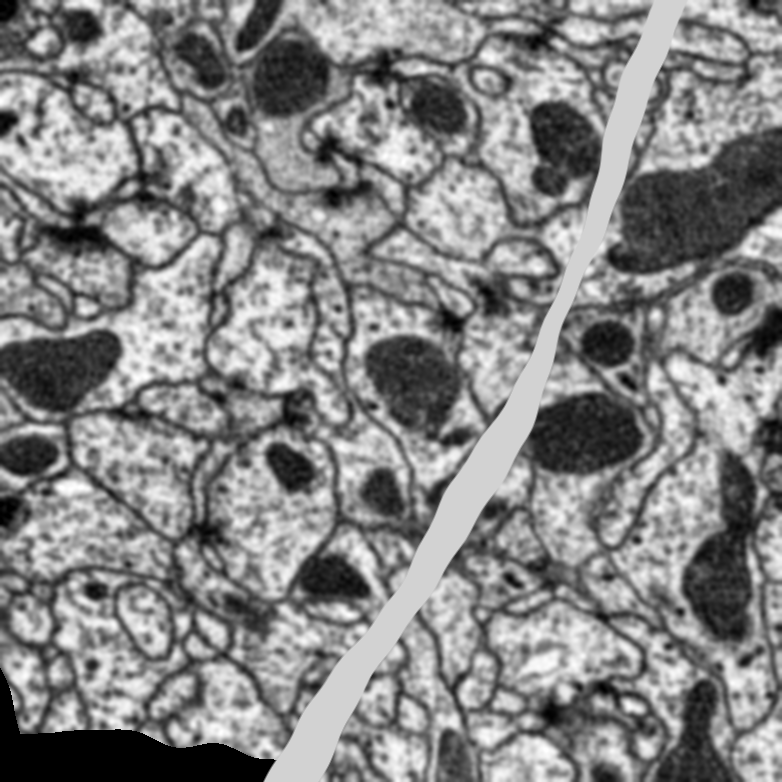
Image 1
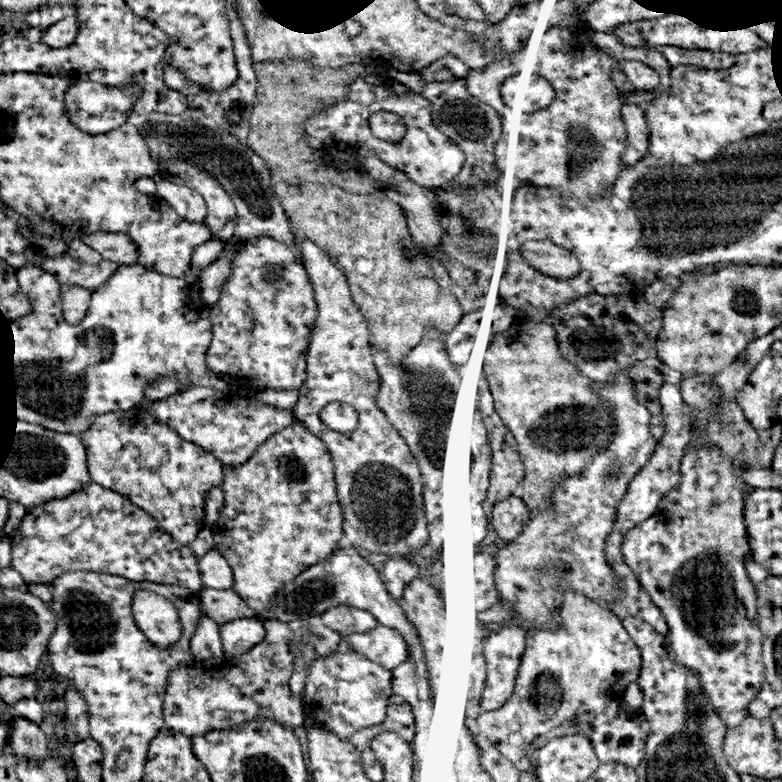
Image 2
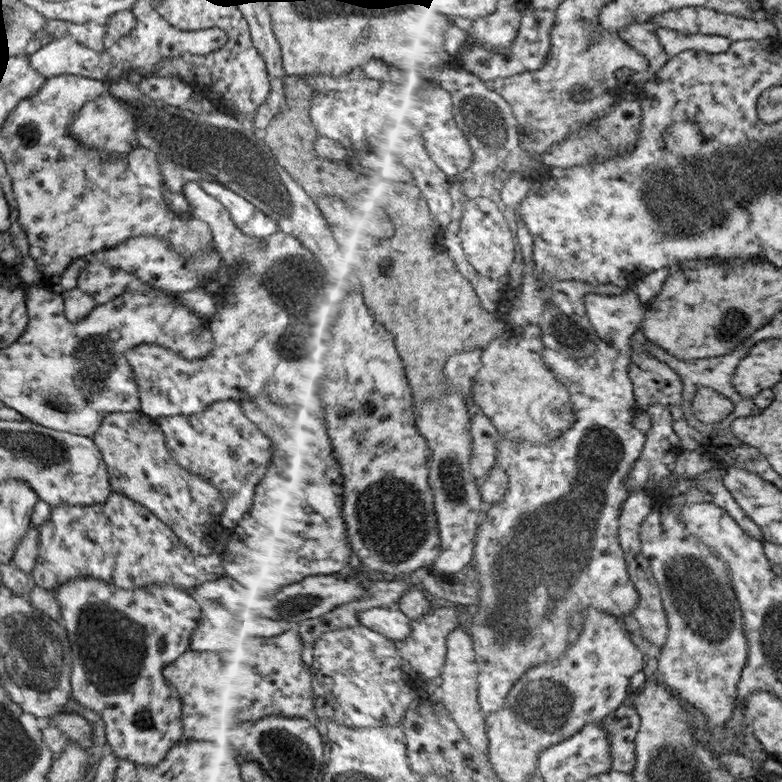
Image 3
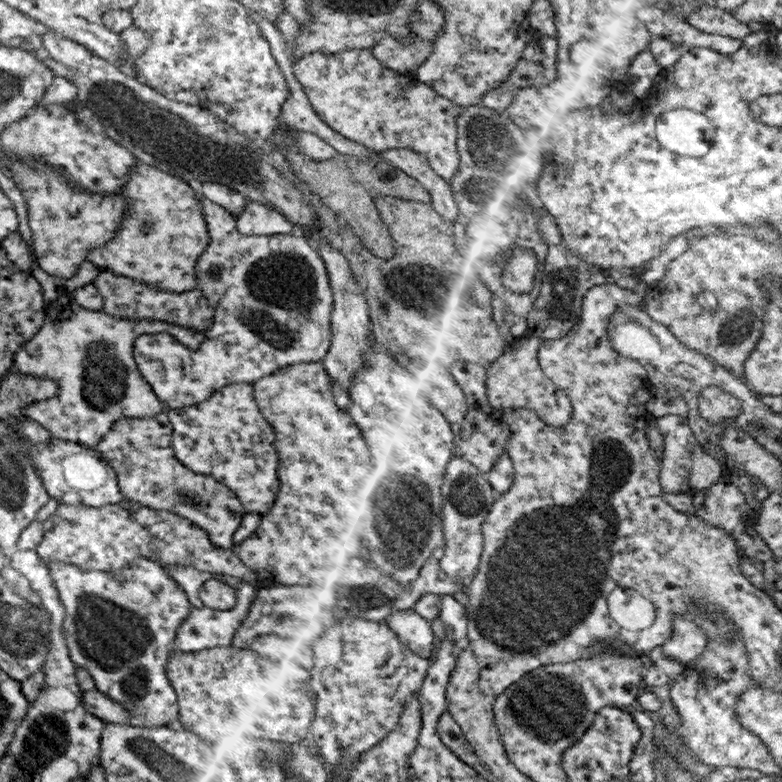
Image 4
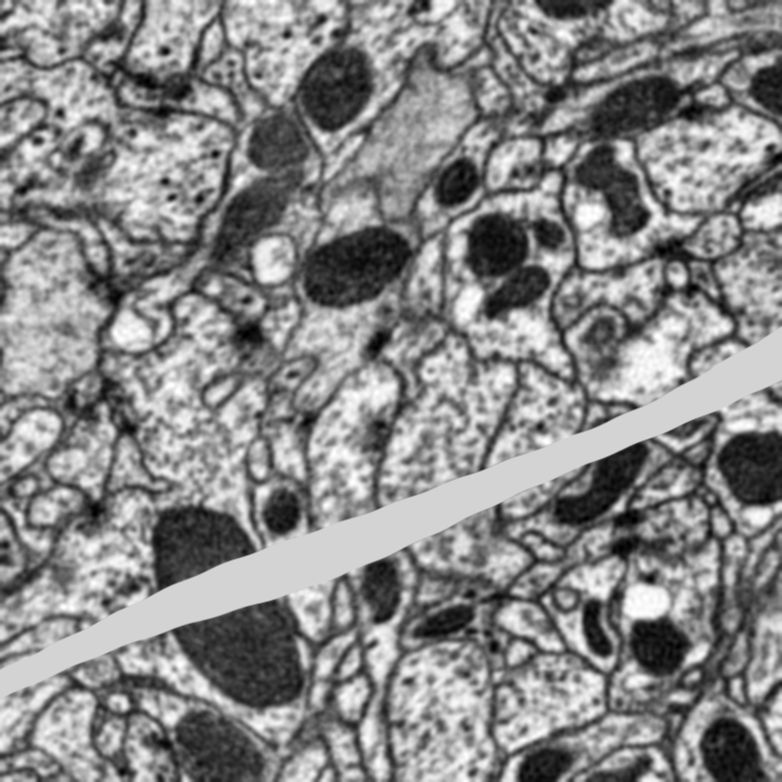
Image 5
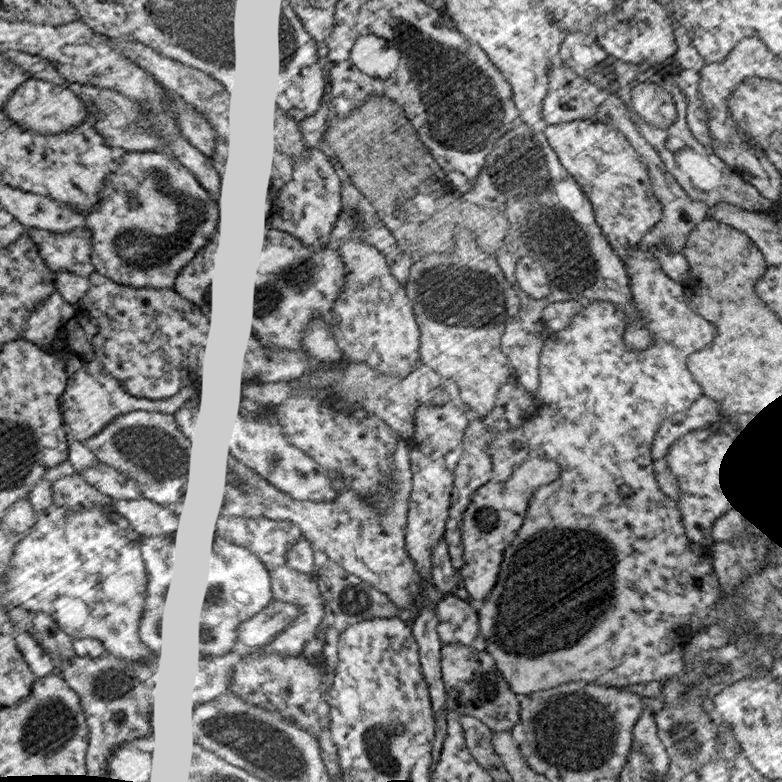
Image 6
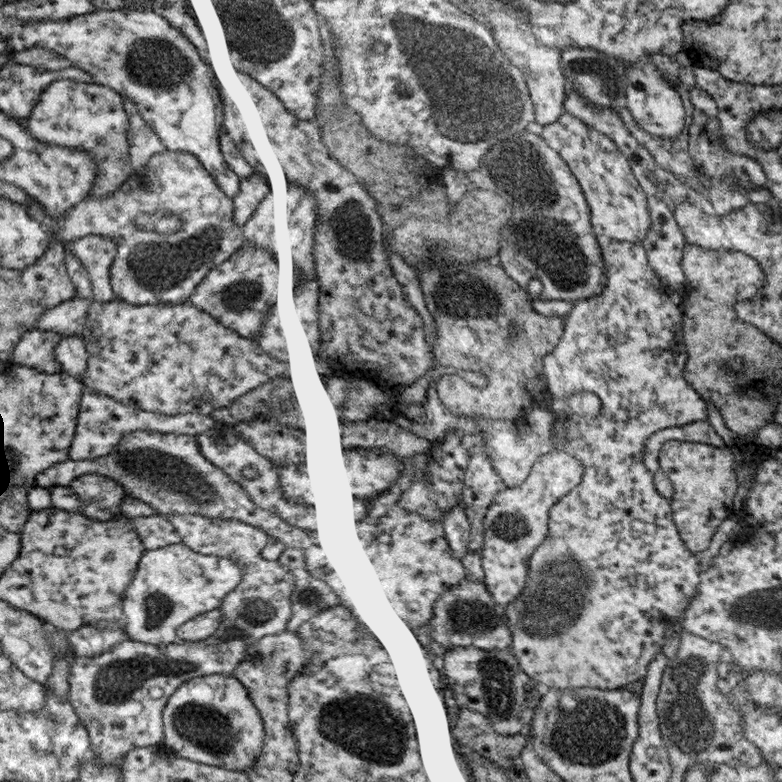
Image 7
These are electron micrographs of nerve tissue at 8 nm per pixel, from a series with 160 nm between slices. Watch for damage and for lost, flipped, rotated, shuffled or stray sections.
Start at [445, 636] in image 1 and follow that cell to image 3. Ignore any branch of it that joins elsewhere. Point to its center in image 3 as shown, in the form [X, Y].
[460, 694]

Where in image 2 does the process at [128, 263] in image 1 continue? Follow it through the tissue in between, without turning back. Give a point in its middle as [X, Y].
[68, 271]

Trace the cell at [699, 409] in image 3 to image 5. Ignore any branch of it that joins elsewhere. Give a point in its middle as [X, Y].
[44, 337]

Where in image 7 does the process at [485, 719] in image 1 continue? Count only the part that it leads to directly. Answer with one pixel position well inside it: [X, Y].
[587, 735]

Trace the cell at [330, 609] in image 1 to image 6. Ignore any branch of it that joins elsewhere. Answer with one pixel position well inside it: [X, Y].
[475, 687]

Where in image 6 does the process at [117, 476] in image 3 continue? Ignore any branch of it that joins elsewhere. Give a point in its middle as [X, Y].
[151, 448]

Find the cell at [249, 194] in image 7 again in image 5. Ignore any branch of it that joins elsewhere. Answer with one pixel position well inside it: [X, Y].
[456, 183]

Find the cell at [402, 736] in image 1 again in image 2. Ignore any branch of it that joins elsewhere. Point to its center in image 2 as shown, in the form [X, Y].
[396, 755]

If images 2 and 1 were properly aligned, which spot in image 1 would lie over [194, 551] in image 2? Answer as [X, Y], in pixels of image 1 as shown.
[193, 546]

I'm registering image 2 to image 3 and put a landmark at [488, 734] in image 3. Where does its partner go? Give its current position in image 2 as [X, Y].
[497, 729]

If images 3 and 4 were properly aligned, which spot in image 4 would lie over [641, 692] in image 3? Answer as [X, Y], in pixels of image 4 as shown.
[645, 694]

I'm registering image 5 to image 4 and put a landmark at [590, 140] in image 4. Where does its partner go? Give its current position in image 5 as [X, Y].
[188, 144]

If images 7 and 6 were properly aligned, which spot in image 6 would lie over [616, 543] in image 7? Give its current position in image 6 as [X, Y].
[614, 540]

